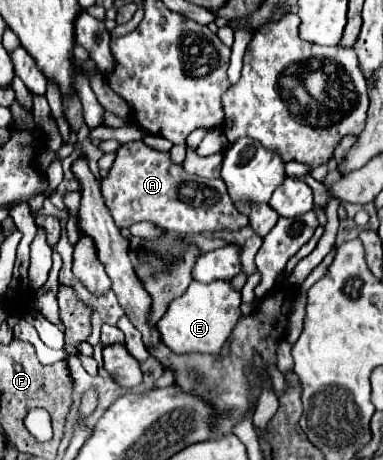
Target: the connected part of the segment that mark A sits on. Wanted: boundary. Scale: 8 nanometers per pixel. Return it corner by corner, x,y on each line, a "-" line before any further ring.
141,140
127,142
117,150
109,176
101,180
101,192
119,228
147,220
167,232
203,234
217,230
239,230
247,226
247,216
233,206
221,178
207,180
189,176
181,164
173,164
169,152
159,152

